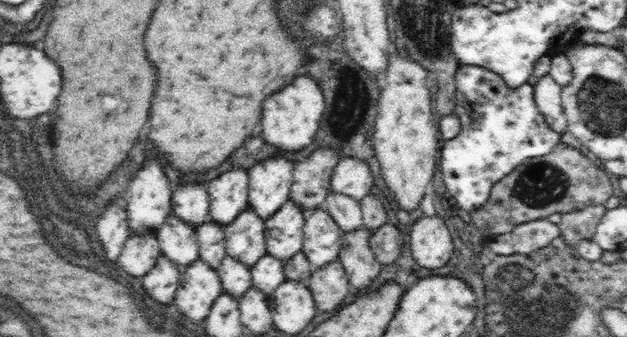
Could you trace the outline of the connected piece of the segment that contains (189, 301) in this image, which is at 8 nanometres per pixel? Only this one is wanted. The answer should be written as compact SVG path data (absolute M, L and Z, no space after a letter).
M198 257L184 267L180 277L180 287L175 293L178 309L192 321L204 319L216 298L224 294L224 284L220 281L219 273Z

